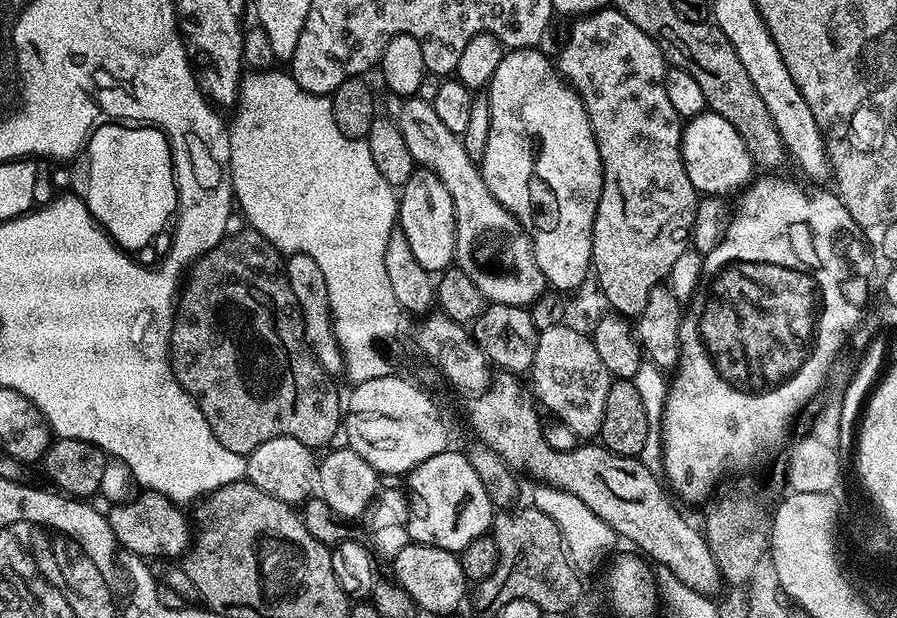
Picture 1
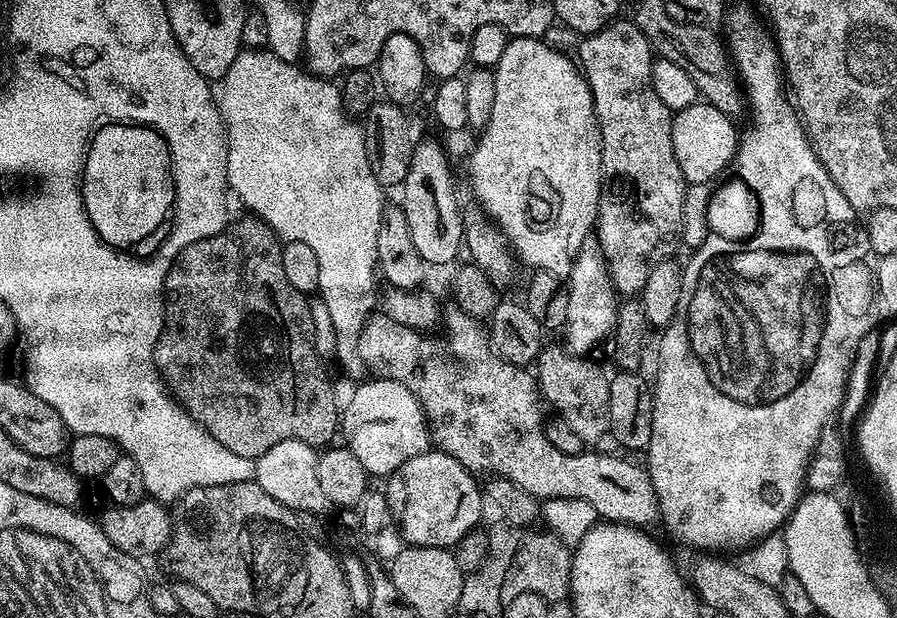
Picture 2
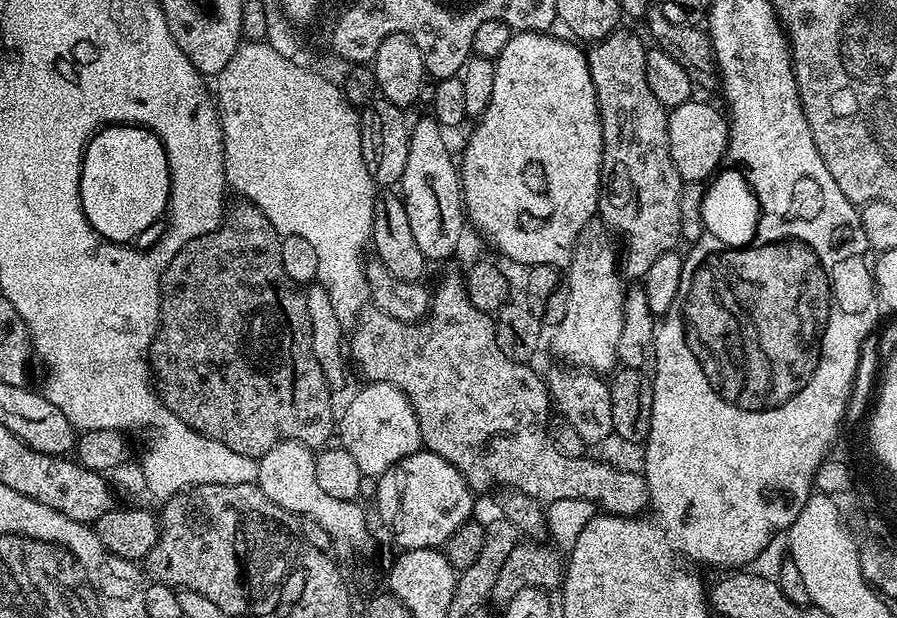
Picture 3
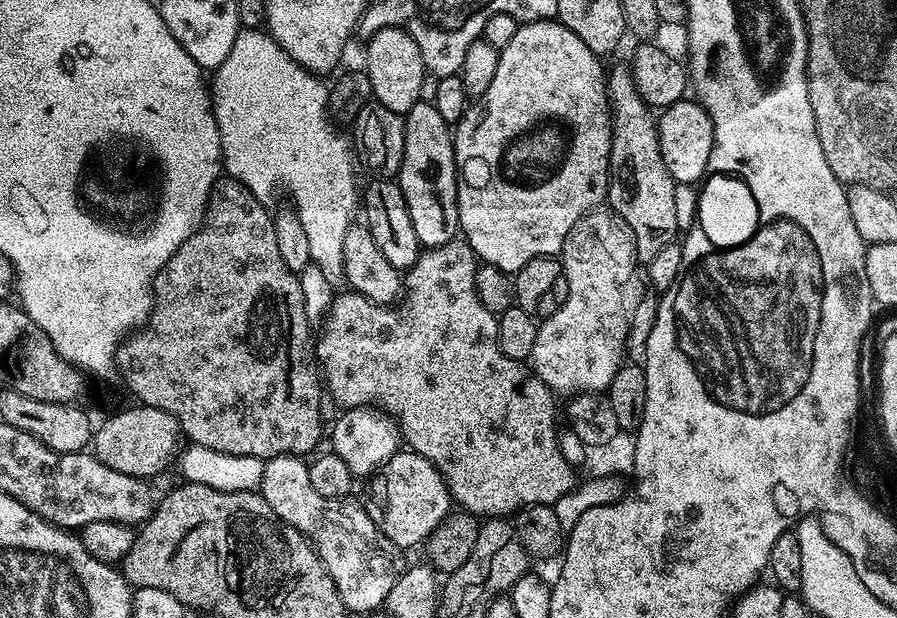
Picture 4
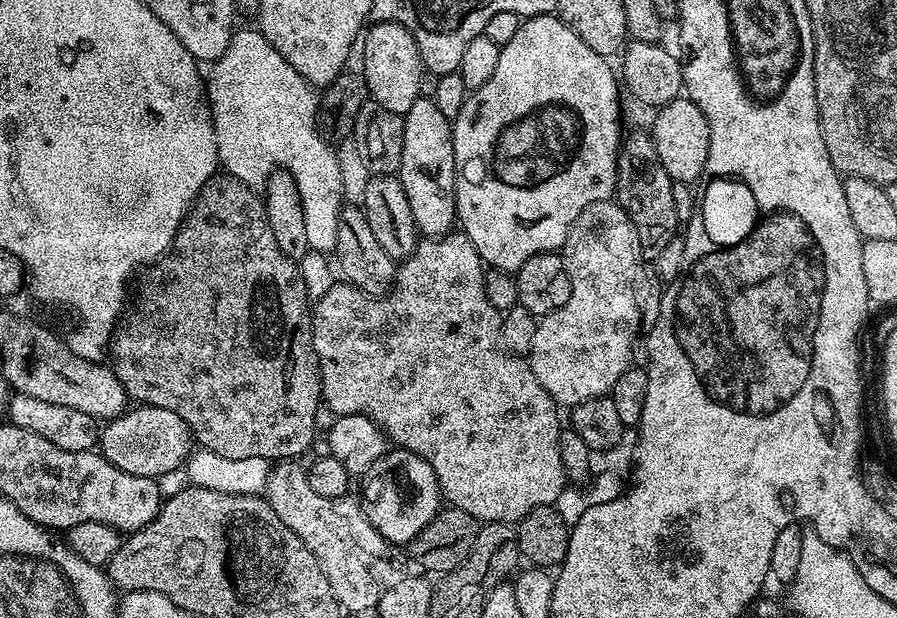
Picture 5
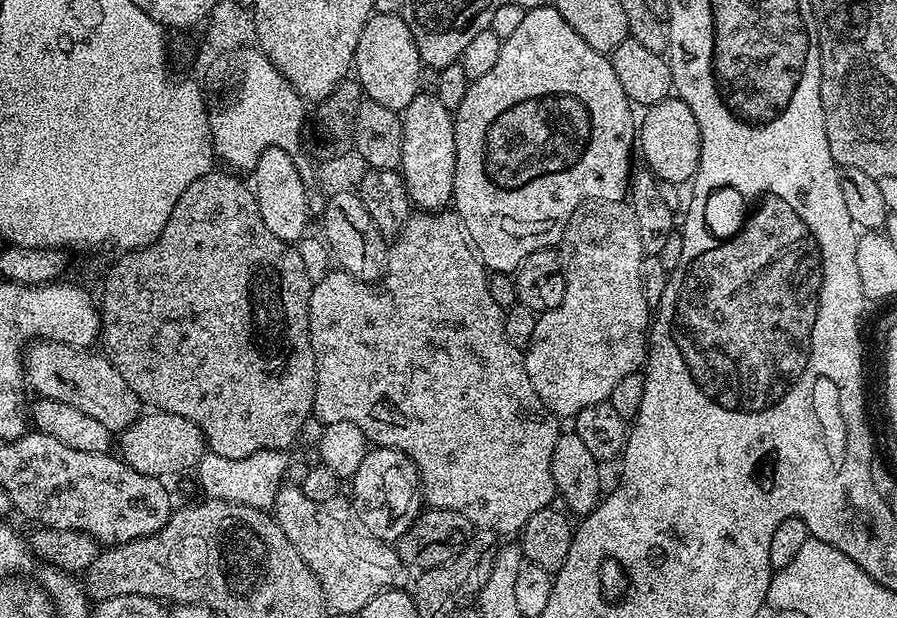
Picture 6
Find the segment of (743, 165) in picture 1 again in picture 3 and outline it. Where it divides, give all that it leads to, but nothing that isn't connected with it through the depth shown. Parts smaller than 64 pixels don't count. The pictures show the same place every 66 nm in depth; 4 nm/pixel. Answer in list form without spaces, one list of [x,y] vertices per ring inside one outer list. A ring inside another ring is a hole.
[[[693,98],[669,111],[668,137],[670,158],[674,158],[674,166],[678,170],[681,181],[704,182],[721,167],[724,151],[728,149],[728,121],[721,109],[719,112],[714,105]]]

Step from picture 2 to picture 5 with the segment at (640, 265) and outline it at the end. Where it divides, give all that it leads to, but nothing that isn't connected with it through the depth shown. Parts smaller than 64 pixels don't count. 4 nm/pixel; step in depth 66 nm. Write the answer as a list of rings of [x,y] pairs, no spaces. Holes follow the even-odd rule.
[[[647,131],[632,132],[620,141],[620,153],[616,155],[616,203],[626,210],[630,222],[638,230],[640,250],[645,257],[654,258],[666,242],[670,242],[678,234],[678,219],[674,195],[673,181],[666,174],[662,162],[658,162],[658,152],[654,150],[654,142]]]

